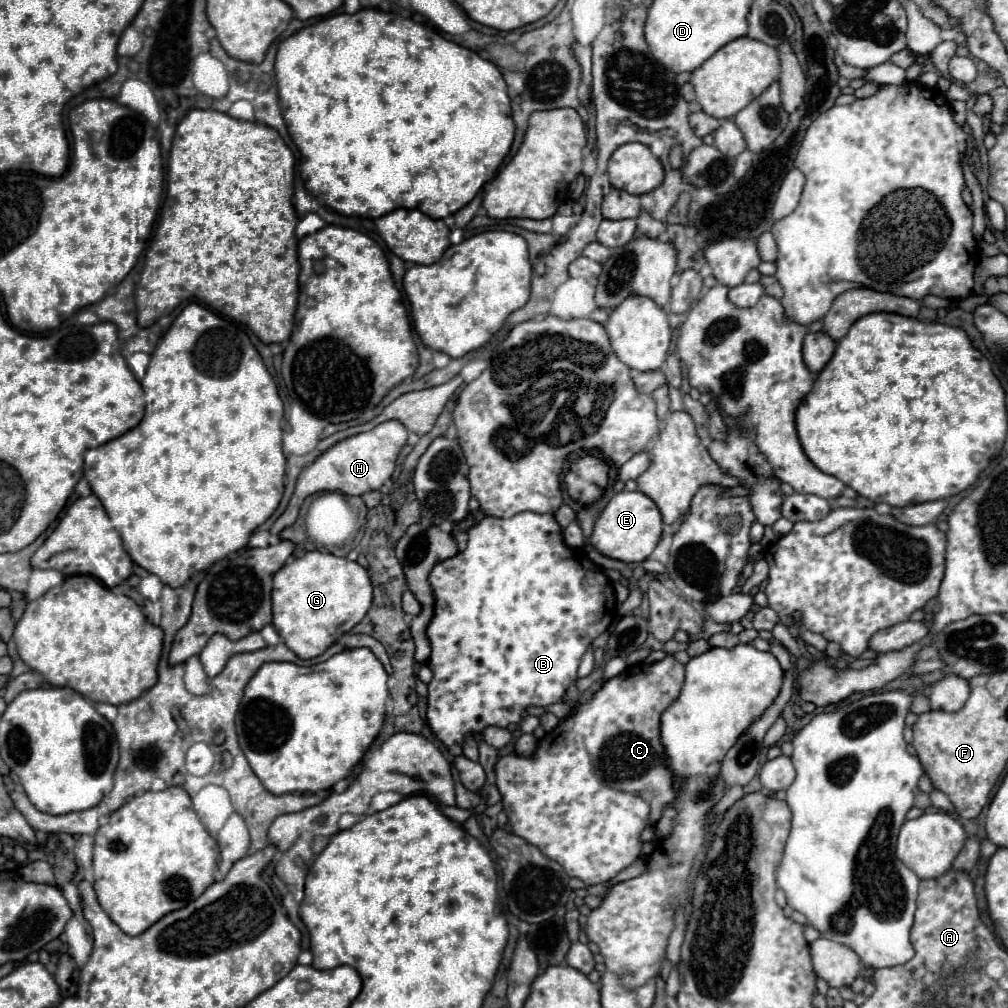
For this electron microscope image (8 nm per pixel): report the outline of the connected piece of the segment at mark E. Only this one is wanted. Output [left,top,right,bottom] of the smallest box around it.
[588,491,662,563]

